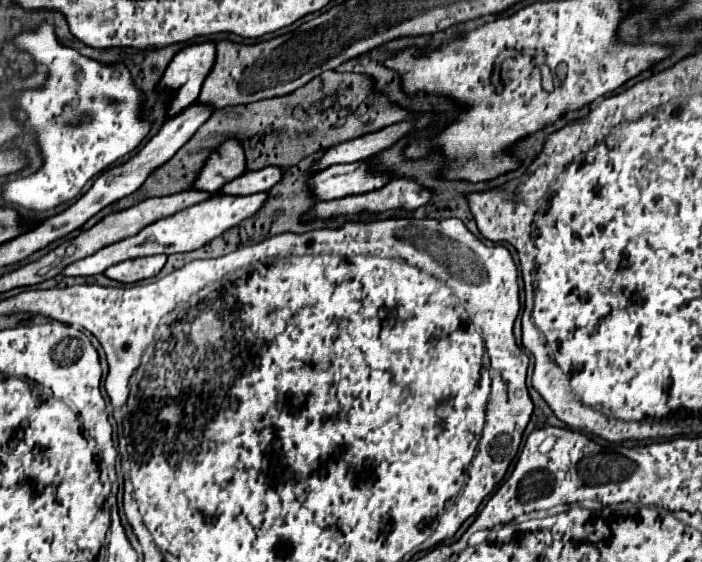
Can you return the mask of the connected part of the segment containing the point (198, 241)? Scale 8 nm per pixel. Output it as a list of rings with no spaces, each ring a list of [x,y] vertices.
[[[255,193],[255,195],[245,195],[245,197],[211,197],[203,203],[197,203],[195,207],[177,211],[175,215],[169,215],[165,219],[159,219],[151,225],[147,225],[145,229],[141,229],[137,235],[127,237],[123,241],[111,243],[107,247],[103,247],[101,251],[93,253],[91,257],[79,259],[71,265],[67,265],[63,269],[63,277],[89,277],[89,275],[97,275],[103,273],[105,267],[117,265],[121,261],[127,259],[137,259],[137,257],[147,257],[147,255],[173,255],[173,253],[187,253],[187,251],[195,251],[199,247],[203,247],[205,243],[209,243],[211,239],[215,239],[217,235],[221,235],[223,231],[227,231],[231,225],[237,225],[239,221],[251,217],[267,199],[267,193]]]

